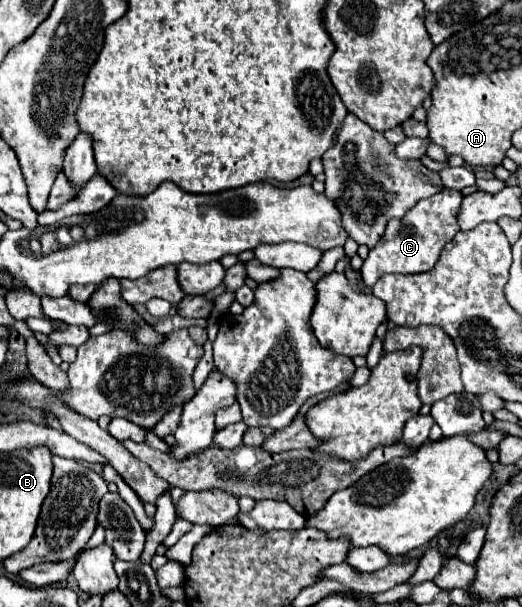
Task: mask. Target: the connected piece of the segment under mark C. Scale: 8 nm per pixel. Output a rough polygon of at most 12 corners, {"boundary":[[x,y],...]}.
{"boundary":[[453,189],[391,219],[361,267],[385,273],[429,271],[459,231]]}

